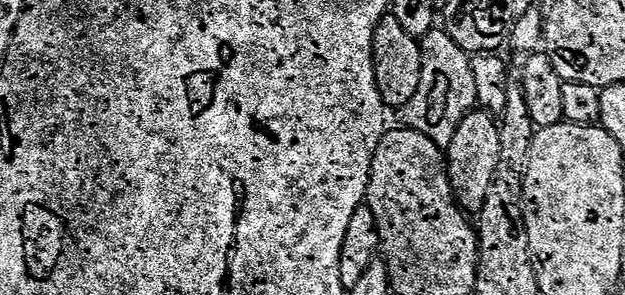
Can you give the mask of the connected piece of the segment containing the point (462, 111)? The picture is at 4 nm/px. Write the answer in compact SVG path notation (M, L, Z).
M434 28L420 39L423 72L419 80L419 92L411 96L407 105L400 107L399 114L406 127L427 136L435 145L448 148L459 124L477 106L475 80L469 63L470 55L455 44L448 29Z

